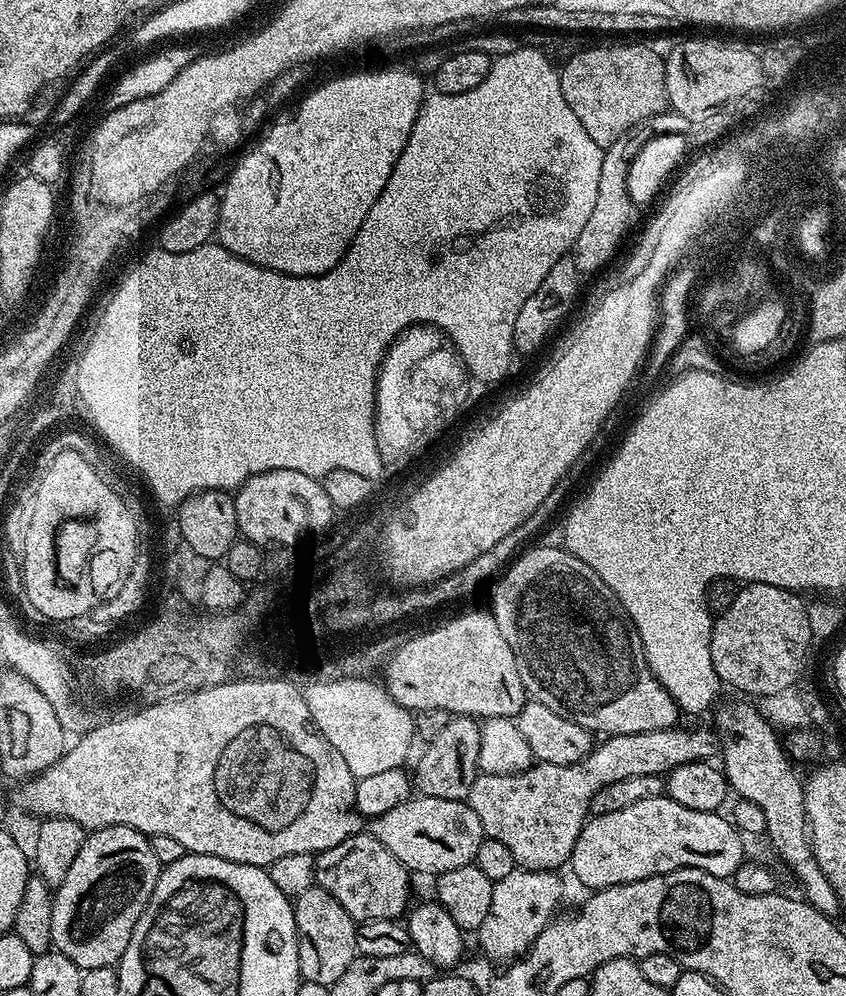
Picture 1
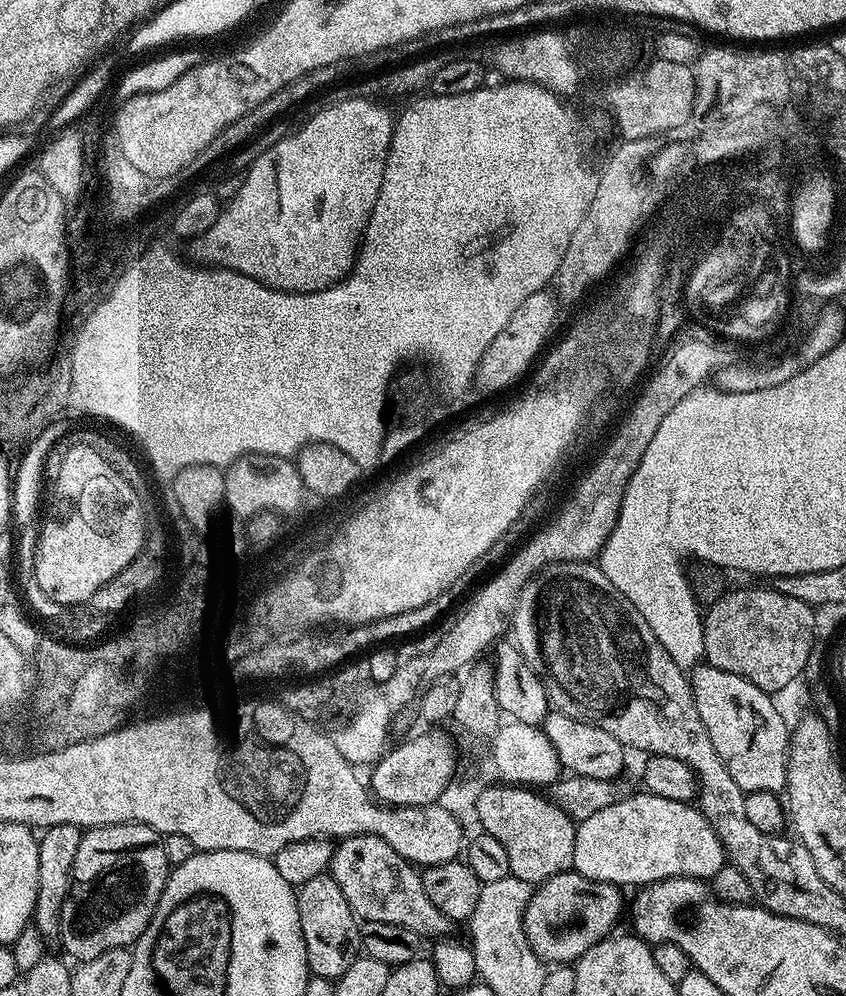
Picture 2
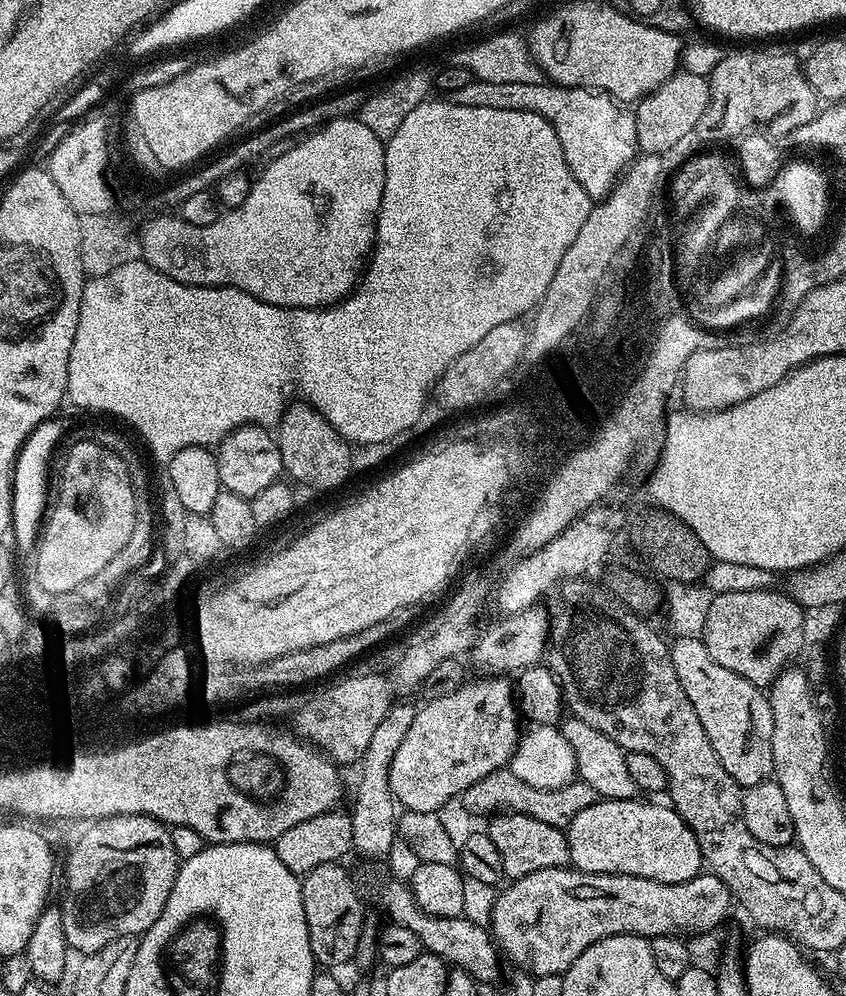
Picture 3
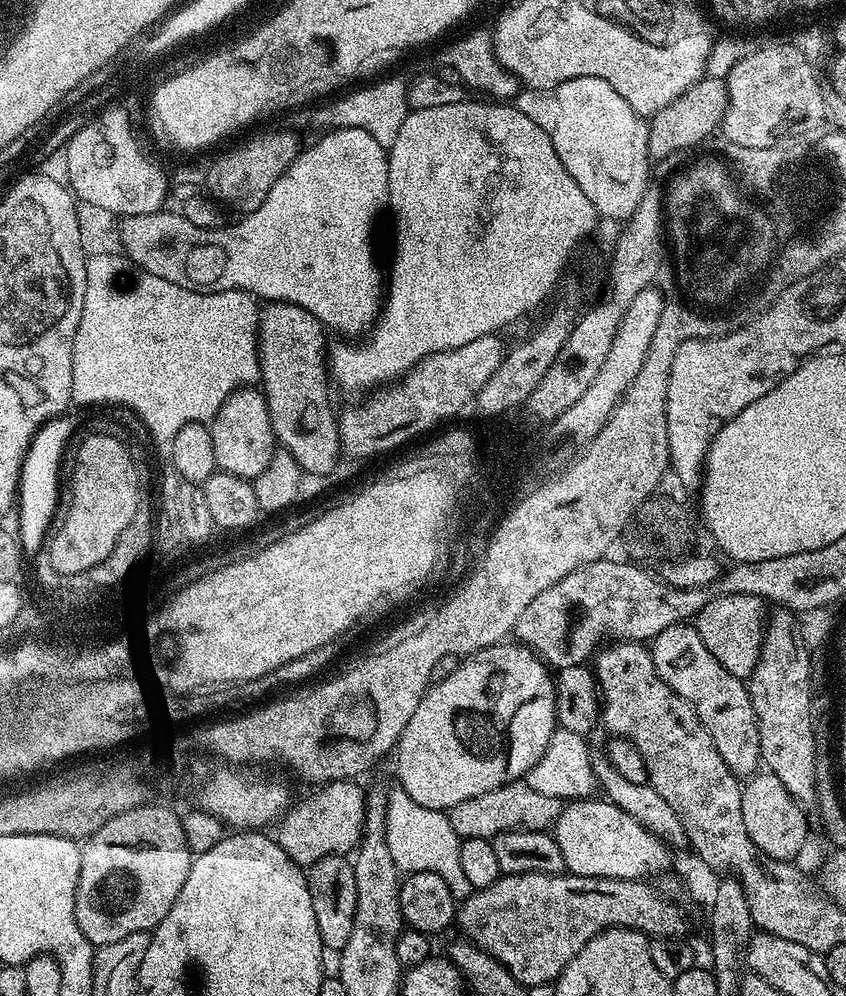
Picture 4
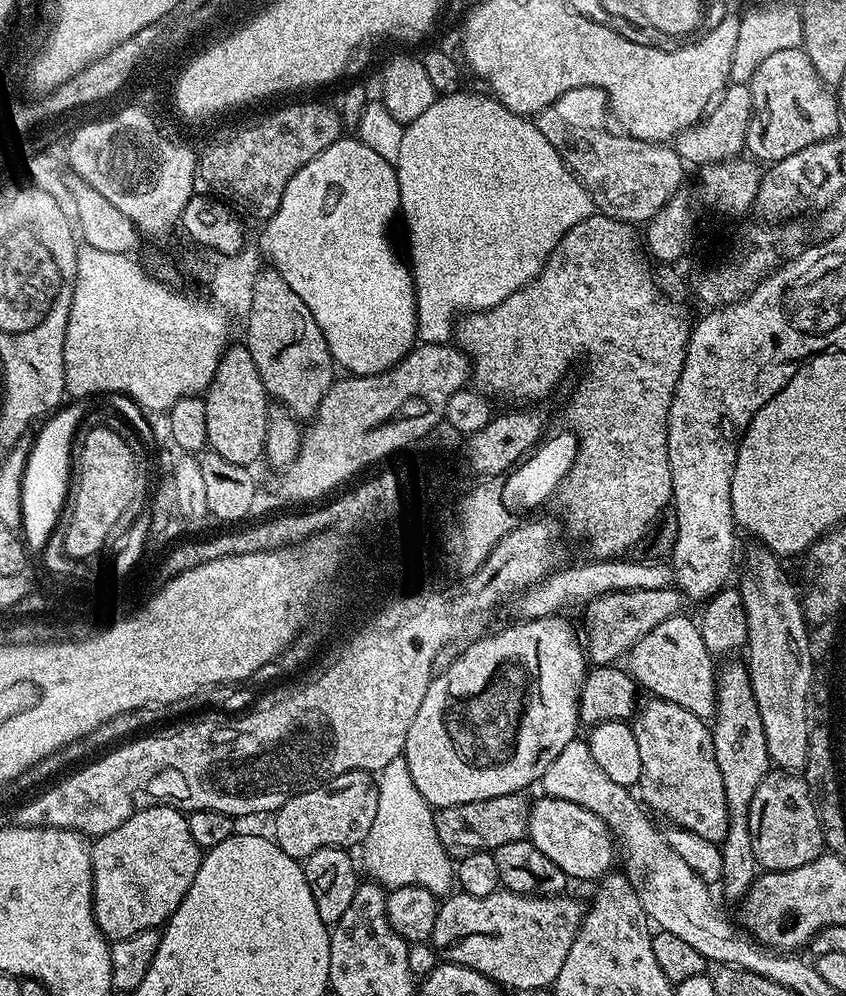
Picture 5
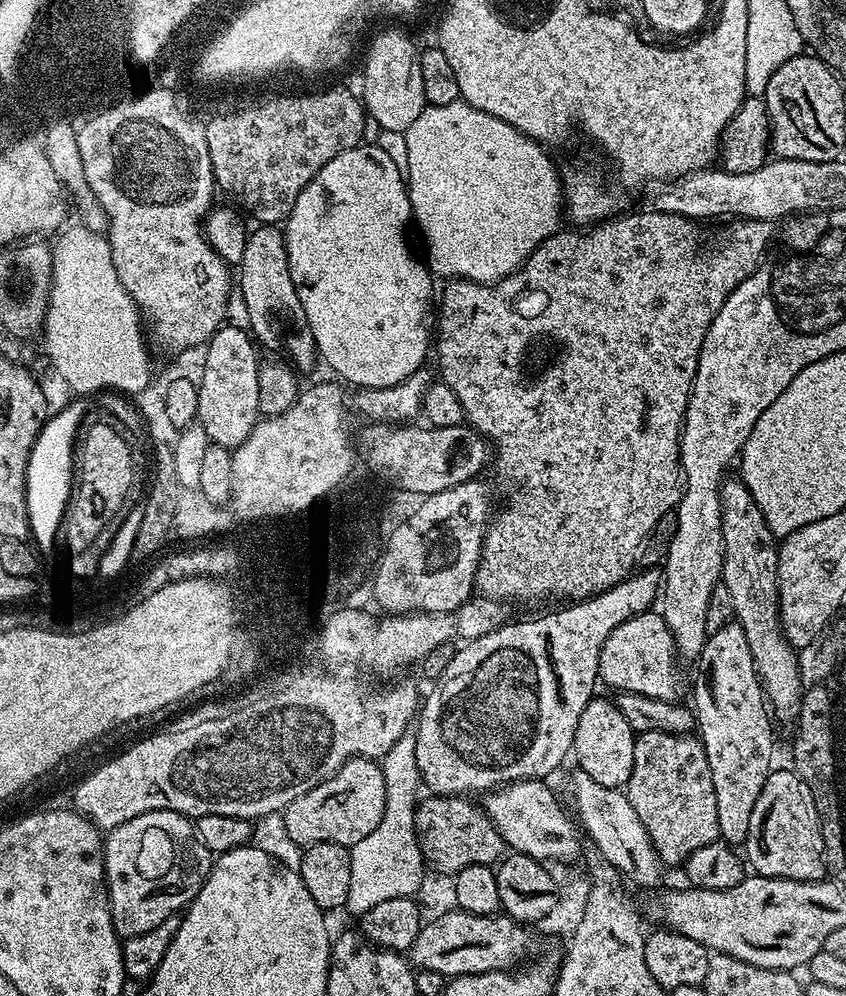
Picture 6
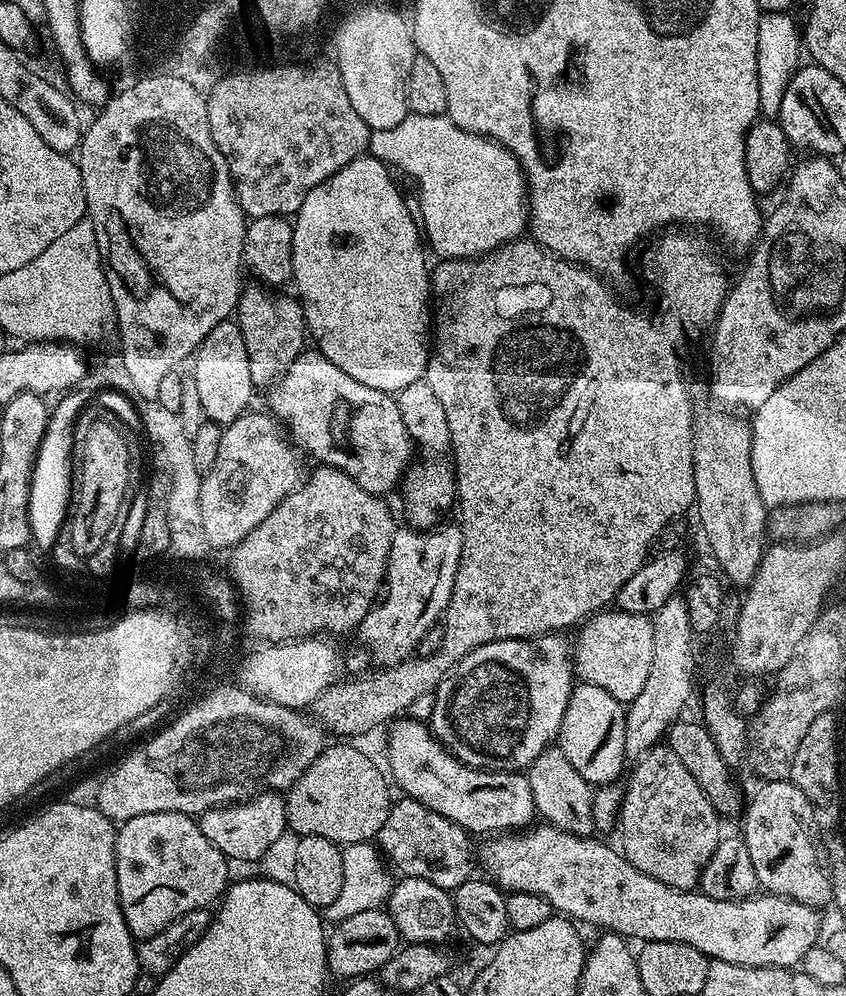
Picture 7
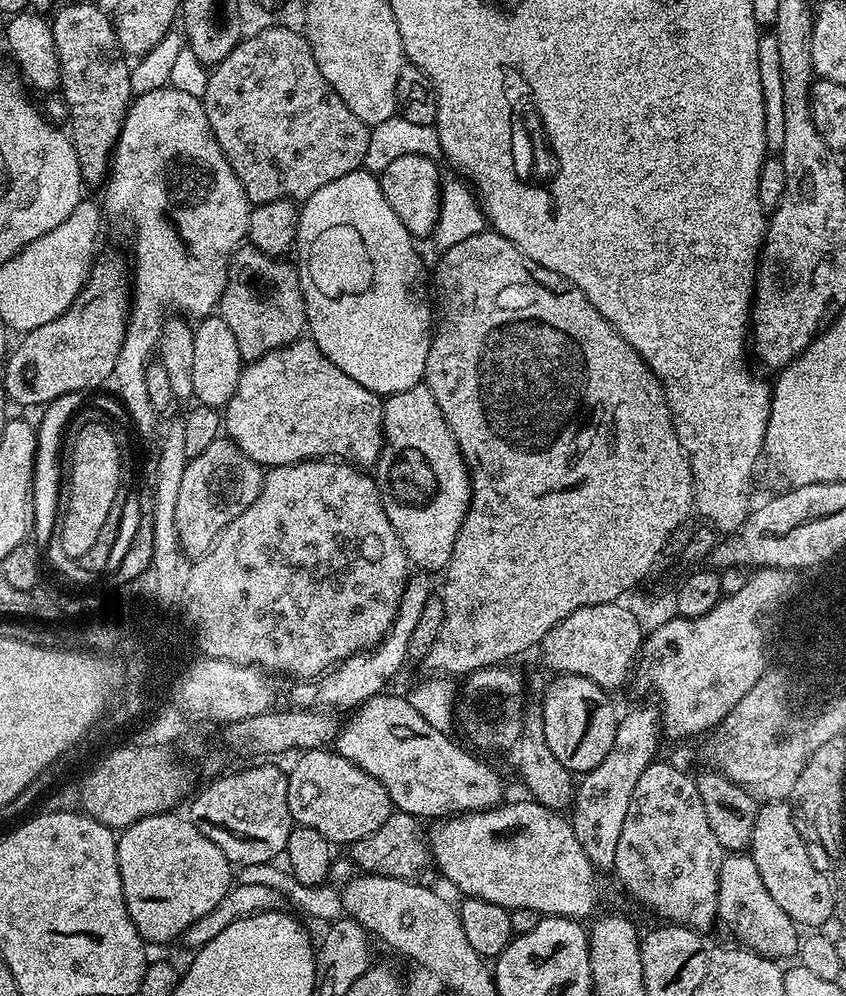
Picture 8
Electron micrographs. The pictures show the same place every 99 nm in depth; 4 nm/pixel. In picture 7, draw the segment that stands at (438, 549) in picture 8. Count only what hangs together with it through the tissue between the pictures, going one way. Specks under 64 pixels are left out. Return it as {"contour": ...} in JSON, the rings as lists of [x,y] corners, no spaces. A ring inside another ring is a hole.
{"contour":[[[427,380],[410,382],[396,396],[396,405],[402,414],[402,422],[410,434],[413,445],[424,455],[421,464],[413,463],[402,477],[398,493],[404,499],[404,516],[409,525],[421,530],[431,529],[441,523],[444,511],[453,507],[456,500],[456,477],[451,463],[448,464],[440,456],[448,456],[452,439],[450,426],[446,422],[446,414],[438,403],[434,390],[430,390]]]}

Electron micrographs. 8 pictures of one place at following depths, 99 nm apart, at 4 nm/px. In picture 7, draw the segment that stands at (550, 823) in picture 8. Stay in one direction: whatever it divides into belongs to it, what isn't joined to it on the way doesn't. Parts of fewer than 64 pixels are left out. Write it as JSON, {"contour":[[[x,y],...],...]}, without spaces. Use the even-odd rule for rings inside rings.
{"contour":[[[540,822],[527,830],[505,832],[485,839],[488,841],[481,848],[479,845],[478,860],[484,863],[485,870],[489,872],[485,873],[505,893],[538,894],[546,898],[557,913],[581,925],[597,924],[600,930],[616,932],[632,942],[686,942],[686,946],[694,946],[694,950],[707,956],[709,961],[721,960],[755,968],[791,969],[799,965],[806,950],[810,950],[821,939],[821,913],[802,902],[771,894],[753,894],[742,900],[719,900],[699,890],[666,886],[666,882],[658,882],[658,878],[642,874],[642,870],[633,866],[615,847],[612,849],[610,845],[594,839],[591,835],[575,836],[552,824]]]}

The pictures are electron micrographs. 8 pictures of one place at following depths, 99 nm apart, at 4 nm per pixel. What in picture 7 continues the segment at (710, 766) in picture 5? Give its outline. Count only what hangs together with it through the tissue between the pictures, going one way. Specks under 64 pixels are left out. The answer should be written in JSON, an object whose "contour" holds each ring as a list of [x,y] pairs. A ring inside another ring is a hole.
{"contour":[[[666,746],[651,748],[635,764],[636,769],[628,780],[628,788],[626,784],[623,789],[624,801],[620,803],[618,833],[622,855],[638,870],[642,870],[642,874],[650,874],[650,878],[658,878],[658,882],[666,882],[666,886],[695,889],[700,883],[706,862],[710,862],[710,854],[714,854],[722,839],[722,817],[714,810],[714,806],[710,806],[710,798],[706,798],[702,786],[698,786],[694,774],[682,766],[674,750]]]}

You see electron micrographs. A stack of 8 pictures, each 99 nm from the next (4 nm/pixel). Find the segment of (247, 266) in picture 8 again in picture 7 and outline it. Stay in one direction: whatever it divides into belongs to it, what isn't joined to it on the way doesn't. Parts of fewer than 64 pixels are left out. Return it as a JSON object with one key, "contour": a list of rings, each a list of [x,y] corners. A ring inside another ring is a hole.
{"contour":[[[252,282],[240,294],[234,319],[242,330],[246,342],[246,358],[250,358],[250,378],[257,389],[267,389],[287,372],[289,366],[305,351],[306,325],[304,308],[295,295],[283,296],[283,291],[273,290]]]}

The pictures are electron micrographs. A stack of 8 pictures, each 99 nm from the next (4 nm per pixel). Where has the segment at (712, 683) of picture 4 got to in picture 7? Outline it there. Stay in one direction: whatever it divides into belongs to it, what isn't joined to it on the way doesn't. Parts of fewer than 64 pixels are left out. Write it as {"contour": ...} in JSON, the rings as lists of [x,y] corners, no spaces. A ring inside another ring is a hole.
{"contour":[[[601,610],[587,617],[579,625],[578,631],[580,633],[576,636],[576,645],[573,643],[570,648],[575,675],[583,683],[602,686],[606,694],[610,694],[621,704],[631,704],[634,698],[638,698],[638,694],[642,694],[642,686],[646,686],[646,677],[650,675],[650,658],[654,658],[654,630],[651,619],[619,610]]]}

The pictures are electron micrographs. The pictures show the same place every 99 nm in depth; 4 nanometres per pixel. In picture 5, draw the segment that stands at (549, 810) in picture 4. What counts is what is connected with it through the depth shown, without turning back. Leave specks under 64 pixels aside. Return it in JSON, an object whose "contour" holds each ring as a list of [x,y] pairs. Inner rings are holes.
{"contour":[[[511,792],[498,798],[465,804],[445,804],[435,813],[436,829],[442,846],[450,854],[470,852],[495,853],[498,846],[506,842],[525,839],[528,830],[530,800],[527,795]]]}

